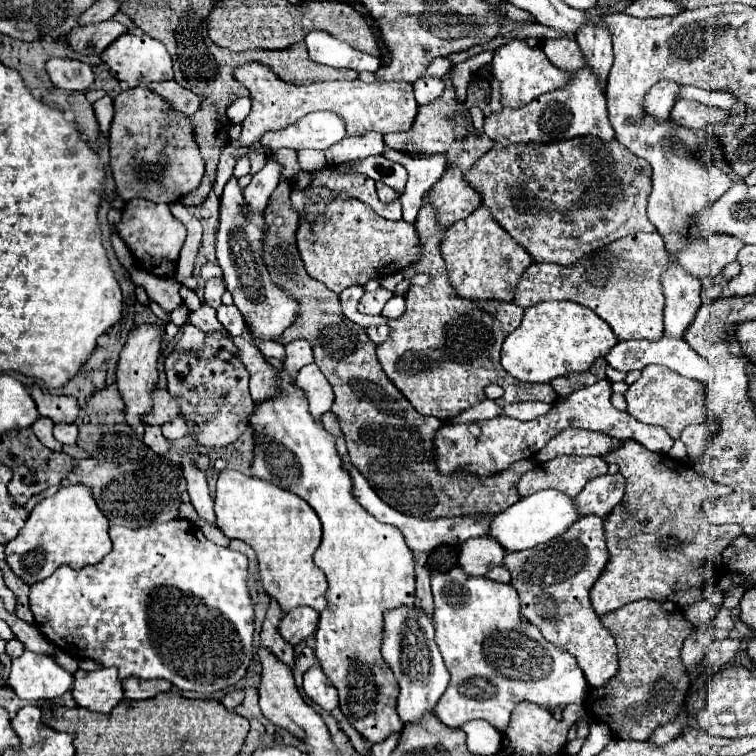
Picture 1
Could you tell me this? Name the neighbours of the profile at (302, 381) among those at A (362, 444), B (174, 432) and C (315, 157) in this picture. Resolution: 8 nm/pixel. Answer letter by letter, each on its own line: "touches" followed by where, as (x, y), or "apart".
A: touches (329, 383)
B: apart
C: apart

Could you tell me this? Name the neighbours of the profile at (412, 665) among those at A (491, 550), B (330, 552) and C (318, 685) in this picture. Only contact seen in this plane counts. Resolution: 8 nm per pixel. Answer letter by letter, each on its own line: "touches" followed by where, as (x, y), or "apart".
A: apart
B: touches (387, 663)
C: apart

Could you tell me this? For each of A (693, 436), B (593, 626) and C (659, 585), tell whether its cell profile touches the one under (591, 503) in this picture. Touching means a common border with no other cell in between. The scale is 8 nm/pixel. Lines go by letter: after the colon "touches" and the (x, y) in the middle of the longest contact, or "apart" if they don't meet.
A: apart
B: touches (592, 515)
C: touches (622, 496)

